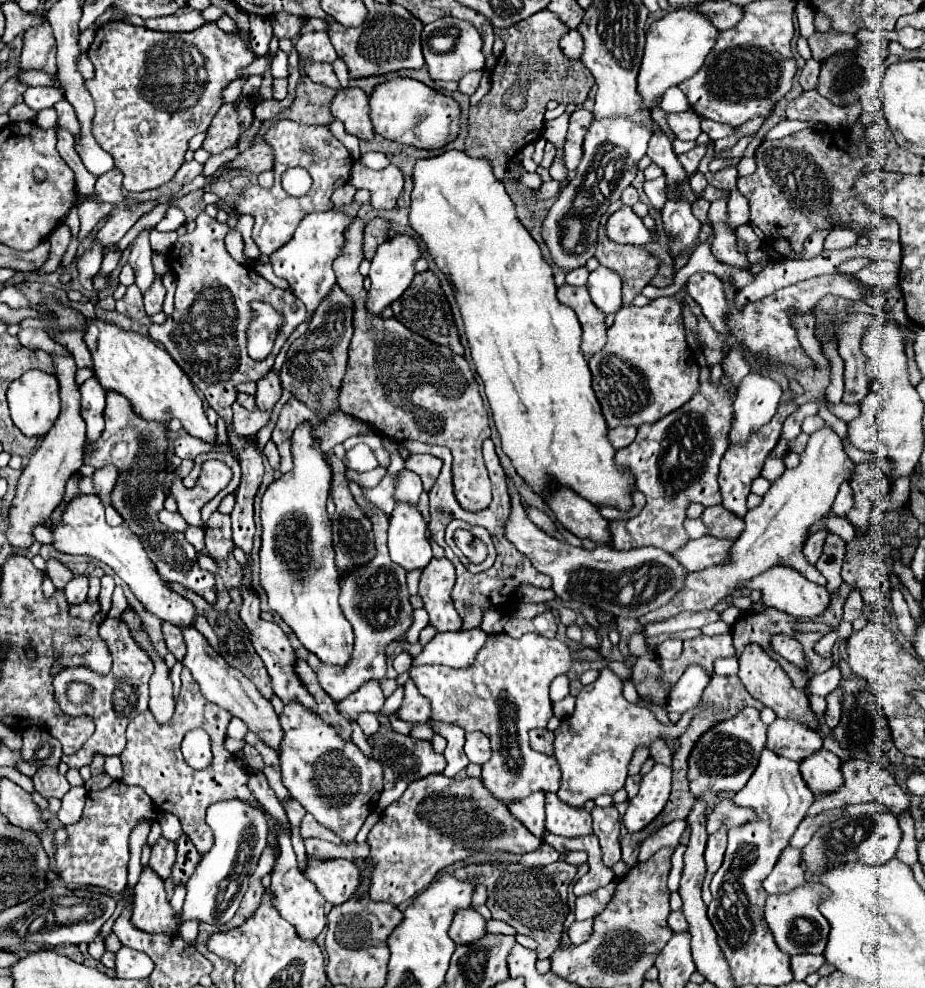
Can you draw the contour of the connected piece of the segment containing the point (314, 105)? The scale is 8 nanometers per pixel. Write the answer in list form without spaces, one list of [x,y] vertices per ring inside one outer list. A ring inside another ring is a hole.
[[[309,78],[297,84],[297,98],[289,110],[279,114],[279,118],[287,118],[299,124],[329,124],[335,118],[329,112],[329,104],[335,96],[333,88],[323,84],[315,84]]]

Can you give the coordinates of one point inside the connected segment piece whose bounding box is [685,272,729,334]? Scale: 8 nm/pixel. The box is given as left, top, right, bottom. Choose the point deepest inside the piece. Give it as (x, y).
(705, 288)

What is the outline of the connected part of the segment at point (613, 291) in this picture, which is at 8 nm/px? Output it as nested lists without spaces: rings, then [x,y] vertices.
[[[605,266],[593,270],[587,280],[587,290],[603,314],[615,314],[621,308],[621,278],[613,270]]]

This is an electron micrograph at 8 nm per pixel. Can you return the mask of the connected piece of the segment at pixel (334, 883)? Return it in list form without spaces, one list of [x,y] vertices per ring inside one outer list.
[[[305,858],[303,874],[335,906],[343,904],[361,884],[359,866],[345,858]]]

